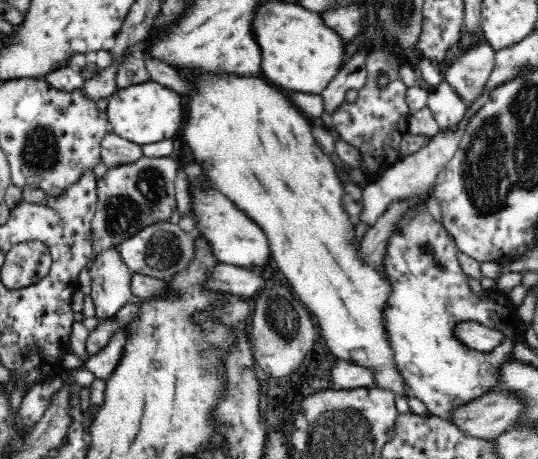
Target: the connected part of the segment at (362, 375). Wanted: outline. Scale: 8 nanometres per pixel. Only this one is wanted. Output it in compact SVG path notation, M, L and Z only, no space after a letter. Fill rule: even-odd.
M338 359L332 368L331 380L336 388L355 389L358 387L376 386L374 371L368 370L366 364L359 365L355 362Z

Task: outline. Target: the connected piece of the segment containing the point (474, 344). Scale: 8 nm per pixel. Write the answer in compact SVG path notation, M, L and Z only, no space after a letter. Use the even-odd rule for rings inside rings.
M466 321L455 326L455 336L474 350L488 352L506 338L506 332L488 328L476 321Z

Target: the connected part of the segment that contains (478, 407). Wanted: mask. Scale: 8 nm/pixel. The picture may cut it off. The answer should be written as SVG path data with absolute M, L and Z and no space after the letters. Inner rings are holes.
M492 390L484 398L472 400L472 406L460 414L456 427L468 437L492 440L511 429L520 412L522 403L516 393Z

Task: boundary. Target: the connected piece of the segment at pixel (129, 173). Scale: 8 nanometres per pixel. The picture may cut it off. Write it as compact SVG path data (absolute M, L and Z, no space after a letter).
M143 156L136 162L118 165L97 180L97 209L91 230L96 237L94 255L120 245L152 223L168 222L176 209L174 180L178 171L176 158Z

